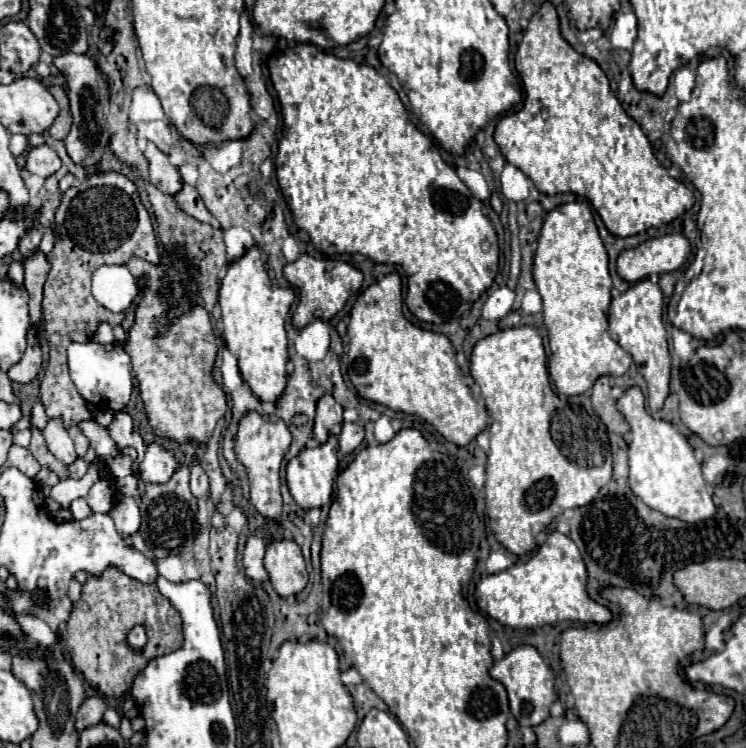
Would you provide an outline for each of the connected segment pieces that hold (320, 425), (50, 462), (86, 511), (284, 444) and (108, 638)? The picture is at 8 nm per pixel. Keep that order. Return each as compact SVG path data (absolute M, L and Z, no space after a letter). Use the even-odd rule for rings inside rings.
M323 395L317 401L313 439L325 443L325 439L343 423L343 407L333 399L333 395Z
M31 427L31 433L33 433L33 437L31 437L29 449L31 449L33 457L41 463L41 467L51 469L51 471L55 471L55 473L59 475L59 479L65 479L65 477L69 475L69 471L67 471L67 467L65 467L61 461L57 461L55 455L49 451L49 447L47 447L47 443L45 443L45 439L43 439L41 429Z
M75 499L75 501L71 503L71 513L73 513L75 519L85 519L85 517L91 515L91 509L89 509L89 505L85 503L85 499Z
M249 411L241 417L237 433L233 437L235 443L235 455L237 461L245 467L247 477L249 477L249 501L251 505L265 517L279 521L281 517L281 493L279 493L279 469L281 461L289 449L291 443L291 433L281 417L275 413L257 413Z
M109 567L101 577L89 577L83 583L83 593L73 607L63 639L69 647L73 665L85 675L87 683L105 697L121 697L131 689L135 675L149 659L183 647L181 617L175 607L153 583L143 585L115 567ZM135 625L143 625L149 639L141 653L121 647L121 639L125 639Z

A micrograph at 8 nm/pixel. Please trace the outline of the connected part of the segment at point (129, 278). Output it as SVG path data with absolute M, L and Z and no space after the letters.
M101 265L93 273L93 297L109 311L125 311L139 295L135 277L125 265Z

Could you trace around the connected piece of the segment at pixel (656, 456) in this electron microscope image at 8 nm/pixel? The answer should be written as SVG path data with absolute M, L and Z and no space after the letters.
M629 387L617 401L617 409L631 425L629 443L629 487L651 509L681 519L685 523L703 521L715 515L715 503L707 491L701 465L683 433L665 419L653 419L645 411L645 399L639 387Z

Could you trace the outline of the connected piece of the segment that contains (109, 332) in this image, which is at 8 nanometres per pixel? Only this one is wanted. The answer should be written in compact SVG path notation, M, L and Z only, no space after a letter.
M101 323L101 327L97 329L97 335L93 337L97 343L113 343L115 337L113 337L113 327L109 323Z

